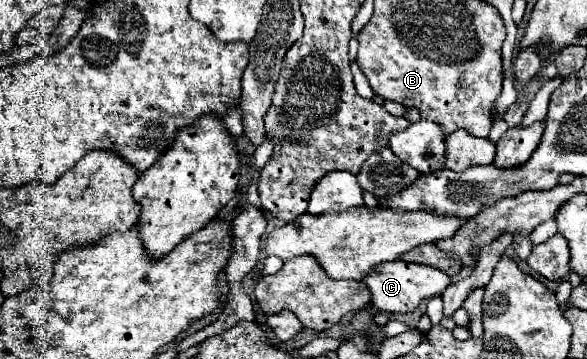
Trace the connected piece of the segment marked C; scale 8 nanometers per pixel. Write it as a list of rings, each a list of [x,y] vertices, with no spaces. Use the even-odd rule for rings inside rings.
[[[401,260],[381,264],[363,278],[363,284],[371,294],[371,304],[379,312],[413,312],[421,304],[421,300],[441,294],[449,286],[449,282],[451,278],[437,268],[423,264],[405,264]]]

